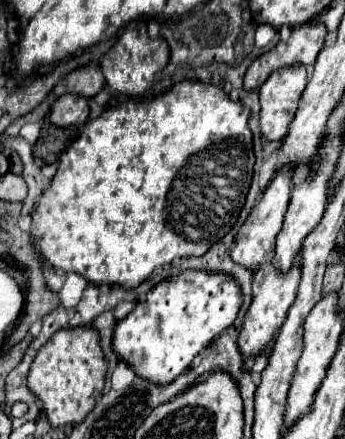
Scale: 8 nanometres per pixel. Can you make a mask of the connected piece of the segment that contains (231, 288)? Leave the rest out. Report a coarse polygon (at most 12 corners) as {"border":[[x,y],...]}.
{"border":[[183,270],[117,322],[137,376],[173,382],[235,322],[235,278]]}

